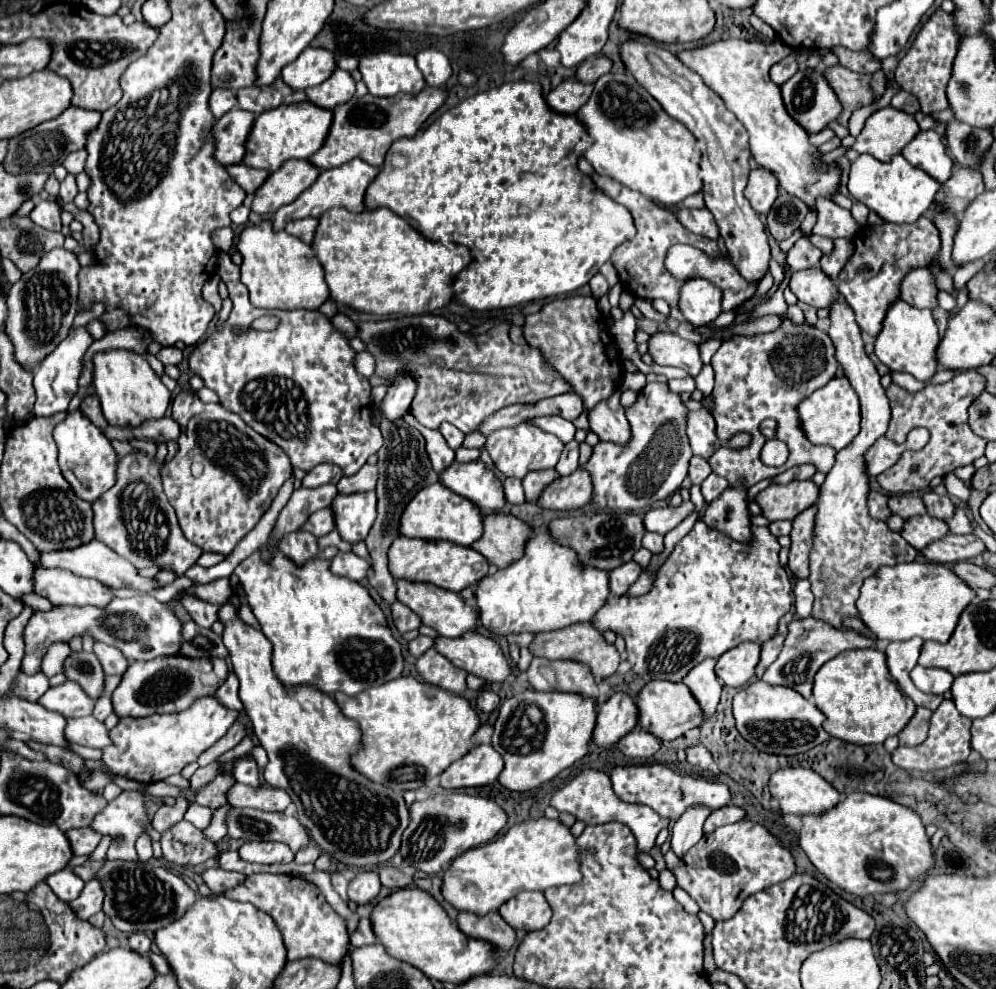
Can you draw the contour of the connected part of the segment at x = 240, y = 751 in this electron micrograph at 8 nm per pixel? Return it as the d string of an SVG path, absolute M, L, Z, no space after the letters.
M245 737L235 748L224 753L217 759L217 761L220 763L226 763L227 761L233 760L237 757L240 757L241 755L251 752L253 747L254 745L252 740L250 740L248 737Z

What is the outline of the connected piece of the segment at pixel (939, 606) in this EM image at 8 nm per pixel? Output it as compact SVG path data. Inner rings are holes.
M914 560L894 566L880 566L880 570L862 584L856 606L864 624L880 640L892 642L920 636L924 640L948 642L962 610L974 598L976 592L950 568Z

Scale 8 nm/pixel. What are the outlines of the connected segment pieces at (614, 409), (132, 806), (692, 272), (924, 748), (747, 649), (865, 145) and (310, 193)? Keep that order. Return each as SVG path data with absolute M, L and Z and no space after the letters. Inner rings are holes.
M616 388L616 392L610 398L606 398L604 402L598 402L588 412L590 430L598 434L600 440L628 442L628 420L620 404L620 394L622 394L620 388Z
M124 790L118 798L108 802L106 808L100 810L100 814L94 816L90 828L94 832L98 832L100 836L110 836L112 838L112 844L108 846L106 858L112 858L112 860L138 860L136 850L134 850L134 842L138 840L138 836L142 836L146 832L148 824L150 824L150 818L146 816L144 792Z
M674 244L674 246L668 248L664 266L674 278L682 278L682 280L706 278L708 282L718 286L722 290L722 306L740 306L756 294L756 282L748 282L748 280L740 278L740 272L732 264L732 260L724 258L724 254L716 256L716 258L710 258L706 252L690 246L690 244Z
M942 700L942 704L936 708L936 712L930 718L928 738L918 746L898 746L892 752L892 762L908 772L934 772L940 768L948 768L952 764L968 760L972 748L970 748L970 724L972 720L964 718L952 700Z
M742 642L720 656L716 674L726 686L742 688L754 678L754 668L760 662L760 646L756 642Z
M886 106L876 110L864 124L856 144L856 152L866 152L880 162L888 162L892 156L900 154L902 148L920 132L912 114L898 108Z
M354 158L338 168L330 168L330 170L324 170L320 174L320 178L308 188L304 190L294 202L282 206L276 214L274 214L274 230L284 230L284 226L292 220L298 220L298 218L320 218L322 212L330 210L330 208L336 208L336 206L342 206L342 208L348 208L350 212L354 214L360 214L364 210L364 194L366 194L366 188L370 186L370 182L378 176L380 168L374 168L370 164L366 164L364 160L360 158Z

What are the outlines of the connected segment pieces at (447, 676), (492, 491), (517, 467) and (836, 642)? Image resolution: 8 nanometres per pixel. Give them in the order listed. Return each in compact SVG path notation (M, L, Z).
M430 648L426 654L422 654L416 660L416 670L426 684L432 684L432 686L438 686L442 690L454 692L458 696L462 696L466 692L464 670L456 670L452 666L452 662L448 662L444 656L436 654L434 648Z
M454 460L444 472L440 472L440 482L452 492L476 502L484 512L496 512L506 502L502 482L482 460L464 464Z
M522 422L520 426L513 428L500 428L488 434L486 438L486 450L490 454L490 458L494 460L496 468L504 474L504 476L512 476L512 478L524 478L528 472L532 470L544 470L544 468L554 468L560 452L562 452L564 444L560 442L560 438L542 432L540 428Z
M804 618L804 620L794 620L788 626L788 636L784 640L784 648L780 652L780 656L774 660L774 664L770 664L762 676L764 682L768 684L780 684L780 686L788 686L792 690L796 690L798 694L802 694L804 698L812 696L812 682L814 682L814 674L820 670L820 666L824 662L828 662L830 658L838 656L844 650L852 650L852 648L872 648L874 640L870 640L864 634L858 632L842 632L836 630L832 626L828 626L826 622L820 622L816 618Z

